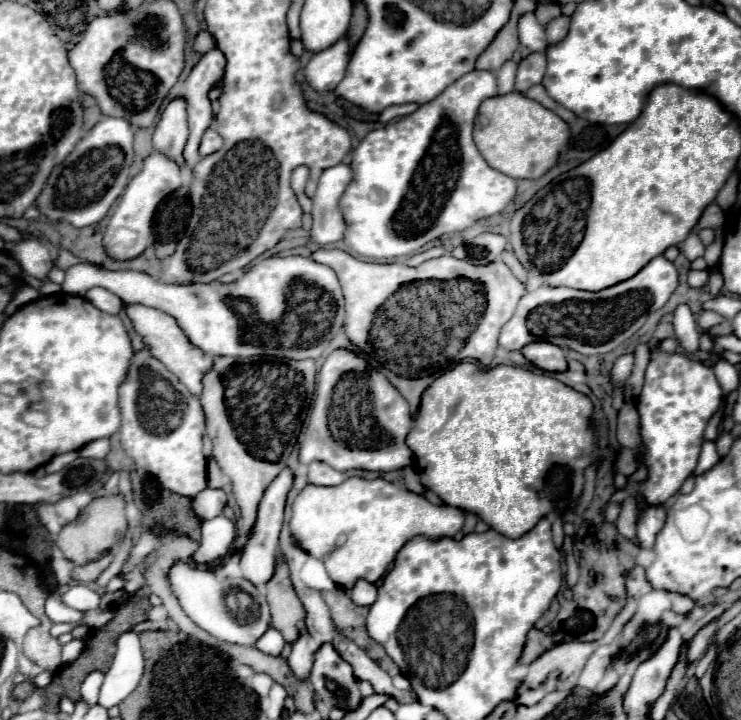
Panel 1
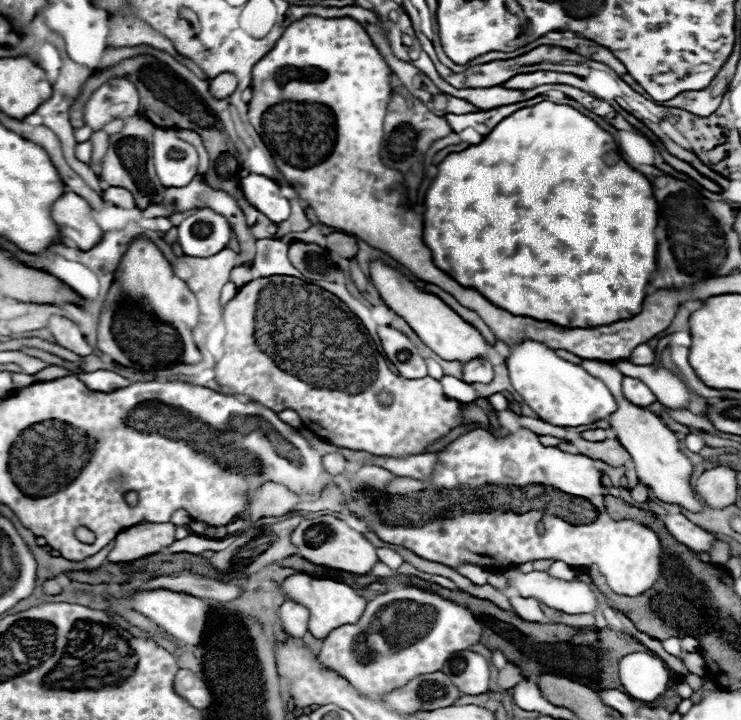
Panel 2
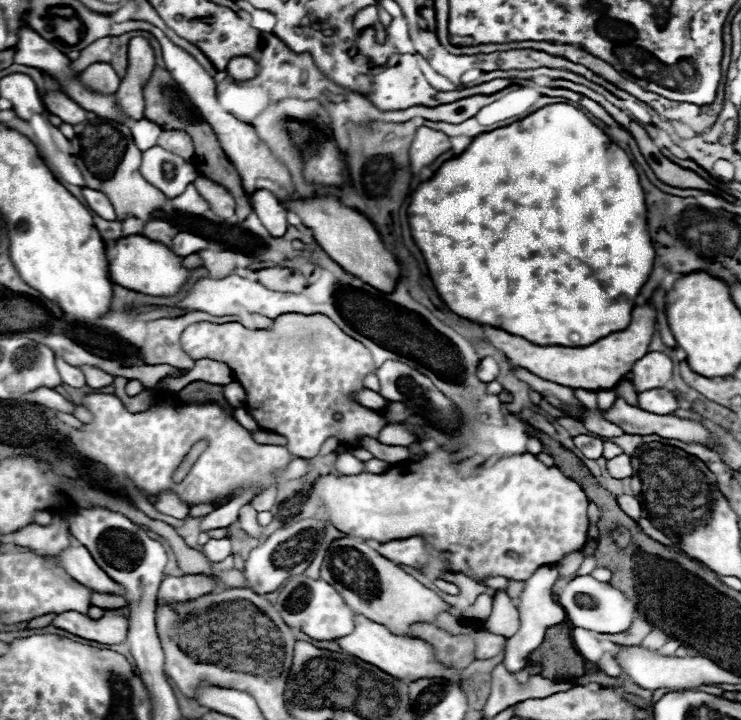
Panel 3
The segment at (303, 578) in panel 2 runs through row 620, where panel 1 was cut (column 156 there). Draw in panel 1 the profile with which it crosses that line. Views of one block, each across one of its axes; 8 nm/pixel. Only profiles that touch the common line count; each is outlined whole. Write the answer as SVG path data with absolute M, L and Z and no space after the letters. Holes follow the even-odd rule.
M126 304L126 310L128 310L128 316L132 318L134 322L134 328L136 332L144 338L144 344L152 350L152 354L170 370L174 372L180 382L194 394L194 396L200 396L200 390L202 390L202 378L204 378L204 370L208 370L208 366L212 366L212 356L204 354L200 348L192 346L192 342L188 340L188 336L184 334L184 330L180 330L178 322L164 314L162 310L156 310L156 308L148 308L148 306L130 306Z

